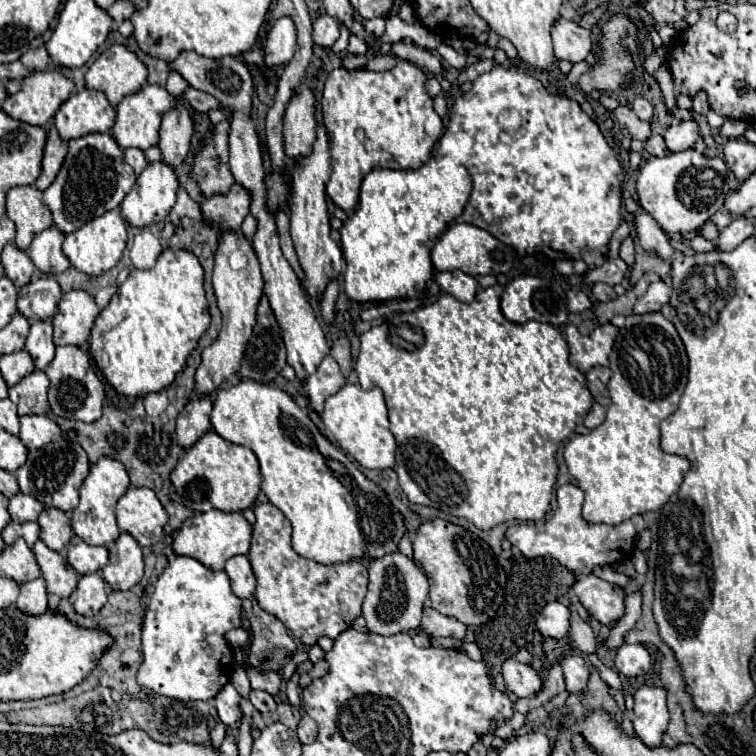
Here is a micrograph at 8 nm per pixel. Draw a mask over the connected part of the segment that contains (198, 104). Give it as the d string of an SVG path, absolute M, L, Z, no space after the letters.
M189 87L183 97L185 97L185 101L189 101L189 105L191 105L193 109L197 109L197 111L201 111L201 113L209 113L211 109L223 109L223 105L221 105L219 99L211 97L209 93L197 91L197 89L193 89L193 87Z

